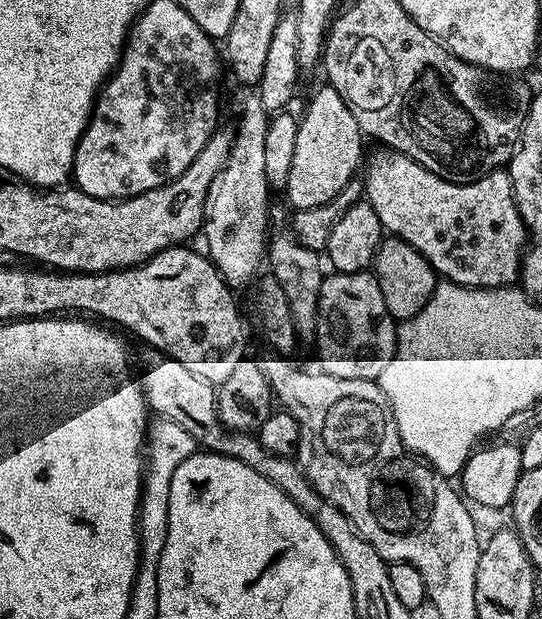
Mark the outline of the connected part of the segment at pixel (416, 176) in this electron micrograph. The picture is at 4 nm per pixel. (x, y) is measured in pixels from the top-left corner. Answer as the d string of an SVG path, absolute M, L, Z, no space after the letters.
M387 147L377 148L372 158L367 158L368 170L362 176L362 193L374 207L381 226L391 236L401 237L432 264L434 270L445 282L463 285L470 289L503 289L519 278L520 263L526 248L524 220L512 194L512 179L503 168L474 181L447 181L434 175L405 153L395 152Z

